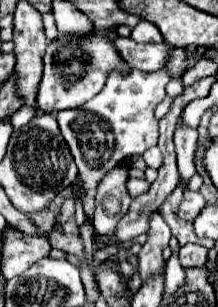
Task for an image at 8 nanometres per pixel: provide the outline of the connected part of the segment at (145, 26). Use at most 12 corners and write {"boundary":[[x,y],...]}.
{"boundary":[[140,23],[132,29],[130,37],[136,43],[162,43],[158,27]]}

